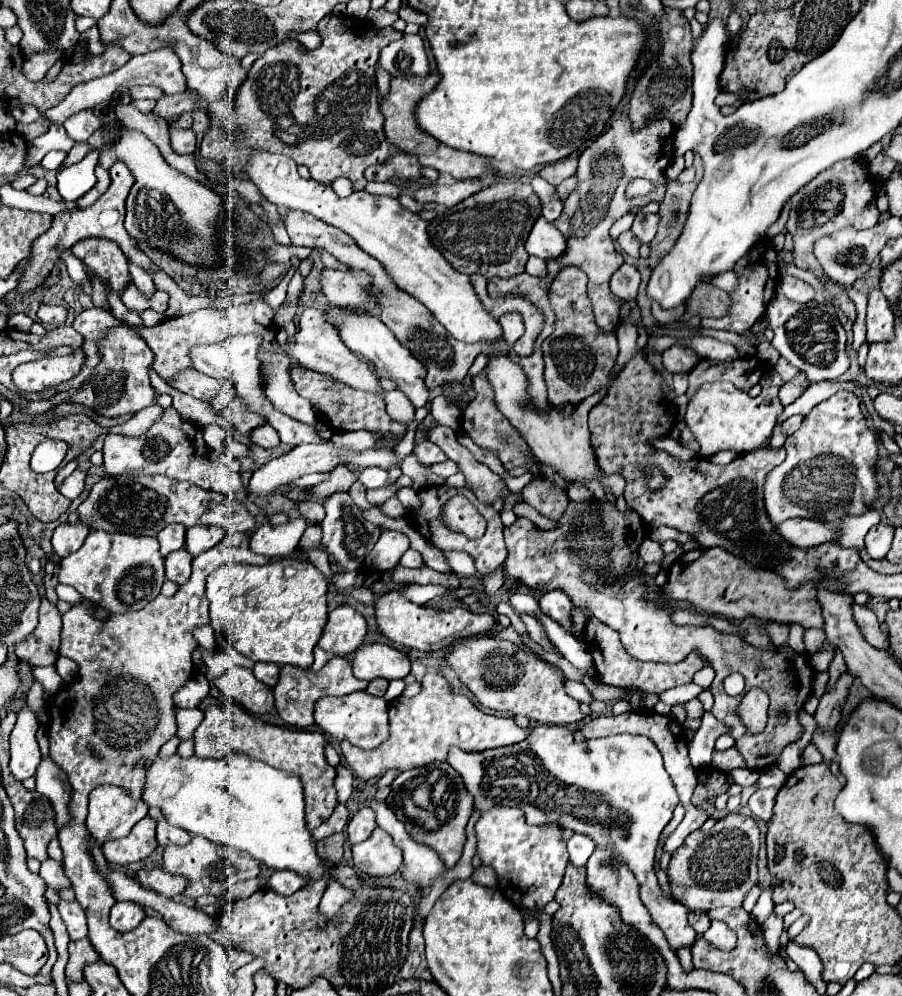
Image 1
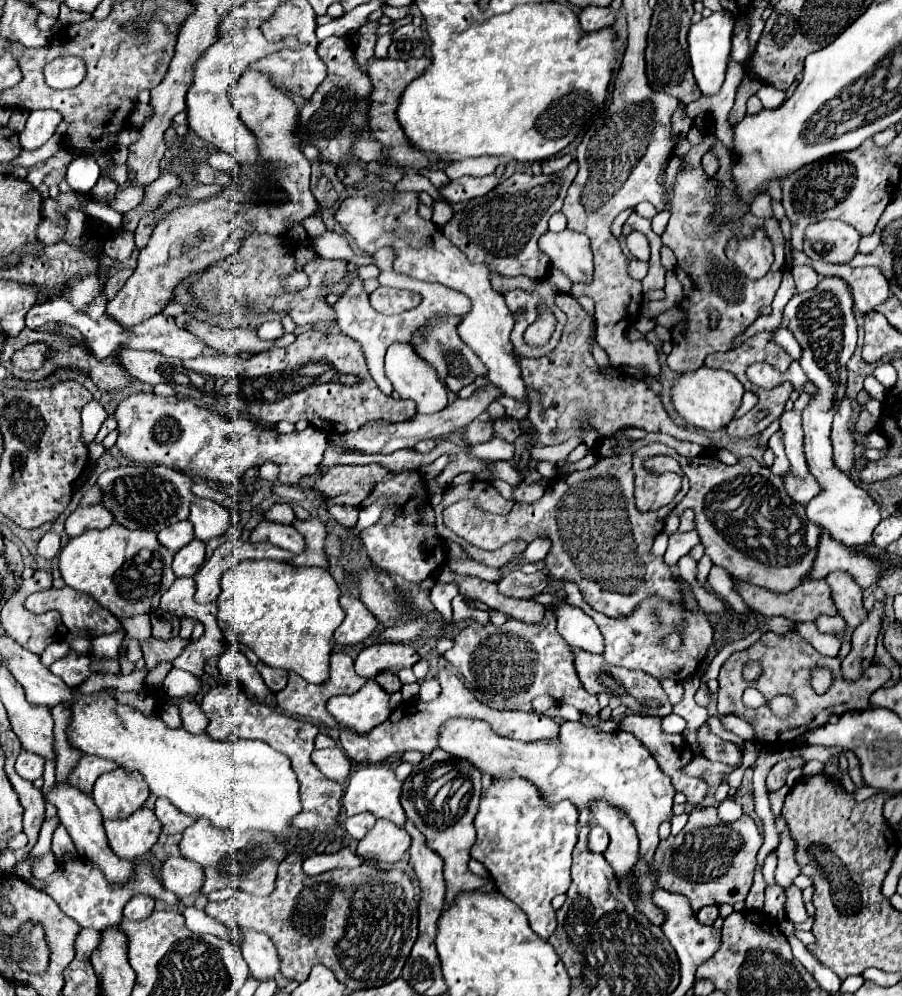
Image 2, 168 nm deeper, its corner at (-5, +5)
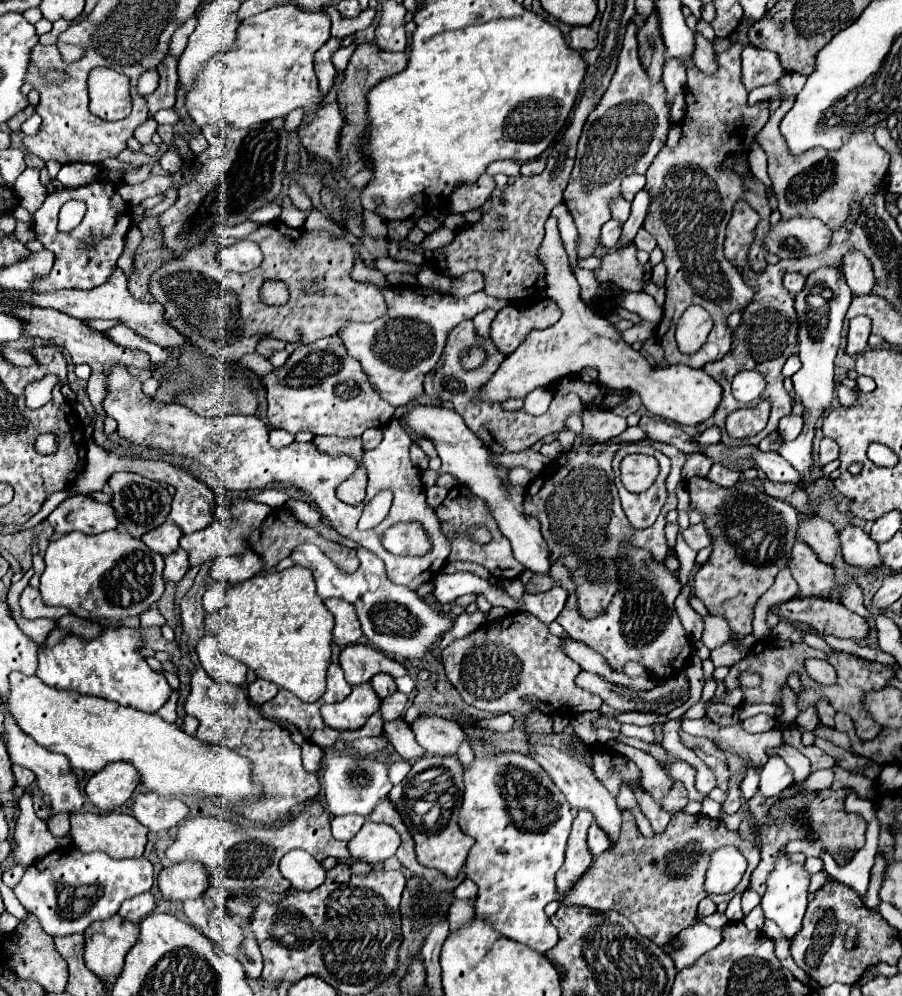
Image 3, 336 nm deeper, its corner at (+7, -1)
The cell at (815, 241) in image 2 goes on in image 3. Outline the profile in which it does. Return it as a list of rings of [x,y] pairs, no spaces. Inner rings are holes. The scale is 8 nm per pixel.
[[[792,218],[778,222],[764,238],[766,250],[780,258],[804,258],[828,250],[832,230],[816,218]]]

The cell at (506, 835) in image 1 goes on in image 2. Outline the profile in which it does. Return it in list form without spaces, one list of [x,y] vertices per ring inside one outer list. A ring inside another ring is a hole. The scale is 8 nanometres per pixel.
[[[524,778],[510,780],[492,780],[484,796],[480,798],[478,814],[476,814],[476,832],[478,840],[472,846],[472,858],[482,862],[490,872],[496,890],[518,904],[522,912],[528,916],[530,928],[544,940],[552,936],[556,930],[556,912],[552,908],[552,898],[556,894],[566,894],[570,888],[570,864],[572,850],[578,842],[578,810],[572,802],[544,802],[540,790],[536,790],[534,782]]]

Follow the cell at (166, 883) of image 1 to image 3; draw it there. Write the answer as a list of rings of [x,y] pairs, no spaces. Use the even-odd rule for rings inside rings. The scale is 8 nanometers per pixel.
[[[178,862],[174,866],[162,868],[158,876],[160,894],[166,900],[184,902],[188,898],[198,898],[208,888],[208,874],[202,864]]]

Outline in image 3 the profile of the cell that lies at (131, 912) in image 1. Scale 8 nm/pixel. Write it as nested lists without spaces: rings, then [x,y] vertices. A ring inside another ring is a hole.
[[[144,892],[144,896],[134,896],[132,900],[126,900],[120,906],[118,914],[120,914],[120,918],[136,924],[136,920],[142,920],[144,916],[148,916],[154,910],[154,906],[156,906],[154,896],[150,892]]]

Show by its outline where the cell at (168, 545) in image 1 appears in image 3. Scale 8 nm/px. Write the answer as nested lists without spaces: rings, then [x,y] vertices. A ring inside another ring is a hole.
[[[166,522],[166,524],[162,524],[160,528],[154,528],[152,532],[144,534],[142,542],[144,542],[150,550],[154,550],[154,552],[158,552],[158,554],[162,554],[162,556],[168,556],[168,554],[172,554],[172,552],[178,550],[180,538],[182,538],[182,530],[180,530],[176,524]]]

